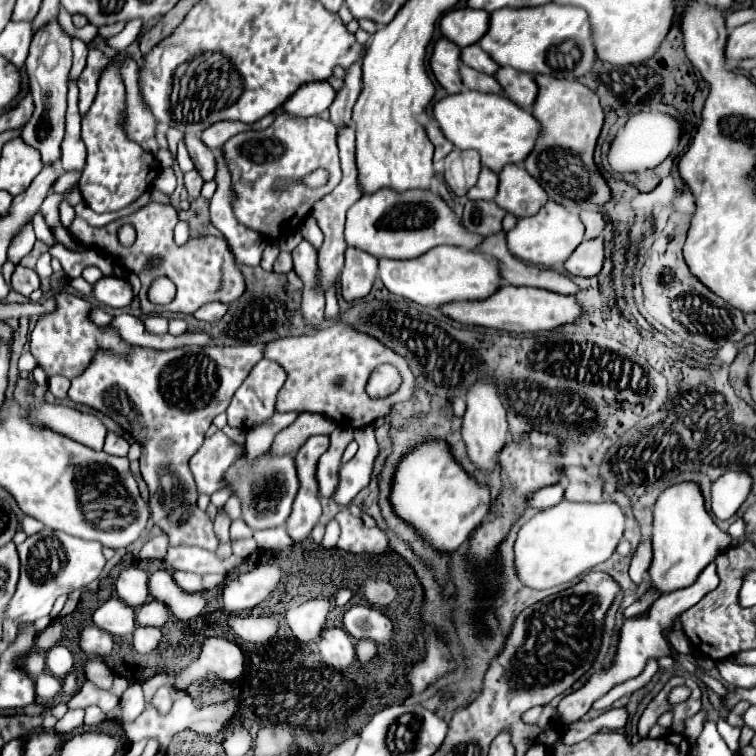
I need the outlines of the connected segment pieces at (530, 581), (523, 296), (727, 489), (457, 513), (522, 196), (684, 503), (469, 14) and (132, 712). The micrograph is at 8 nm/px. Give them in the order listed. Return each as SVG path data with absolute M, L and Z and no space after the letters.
M562 500L560 504L538 512L520 528L514 544L516 570L530 588L552 588L572 582L616 552L624 536L624 524L626 516L616 502L580 504Z
M506 286L500 288L494 296L482 302L458 302L458 304L446 304L442 306L442 312L448 318L454 318L462 324L476 324L476 326L486 326L486 328L496 328L496 330L506 330L506 332L544 332L544 330L554 330L558 326L574 324L582 318L584 310L580 302L574 296L564 296L556 294L550 290L542 288L526 288L526 286Z
M726 472L712 484L712 512L720 520L730 520L752 490L748 472Z
M426 438L400 458L392 476L390 506L430 548L440 554L454 554L488 514L490 484L468 474L446 440Z
M508 164L500 174L500 186L494 202L516 218L526 218L536 214L548 196L540 184L518 164Z
M688 480L666 488L658 496L654 506L654 560L650 566L650 578L654 588L658 588L660 592L672 592L676 588L690 586L722 550L730 548L730 544L732 538L726 532L722 532L708 514L698 482Z
M474 8L452 10L440 22L442 34L452 42L456 42L460 48L476 44L484 36L488 26L490 26L490 14Z
M135 682L133 687L130 687L124 692L121 698L122 706L122 719L125 722L132 722L137 718L140 711L143 711L146 707L145 697L143 690L139 682Z

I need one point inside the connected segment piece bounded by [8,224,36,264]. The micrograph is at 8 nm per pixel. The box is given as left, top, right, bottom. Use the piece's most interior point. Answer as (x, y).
(21, 245)

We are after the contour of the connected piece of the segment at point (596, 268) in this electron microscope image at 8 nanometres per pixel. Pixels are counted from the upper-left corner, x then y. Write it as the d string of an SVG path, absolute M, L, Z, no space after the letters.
M598 236L594 240L584 240L568 258L564 268L576 276L596 276L600 274L604 260L606 260L604 238Z

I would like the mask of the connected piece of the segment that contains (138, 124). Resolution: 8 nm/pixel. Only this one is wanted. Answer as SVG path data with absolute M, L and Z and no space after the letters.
M132 59L120 62L120 71L126 90L126 132L128 138L136 140L144 150L156 154L158 142L156 142L156 120L150 108L143 102L140 96L138 65Z

